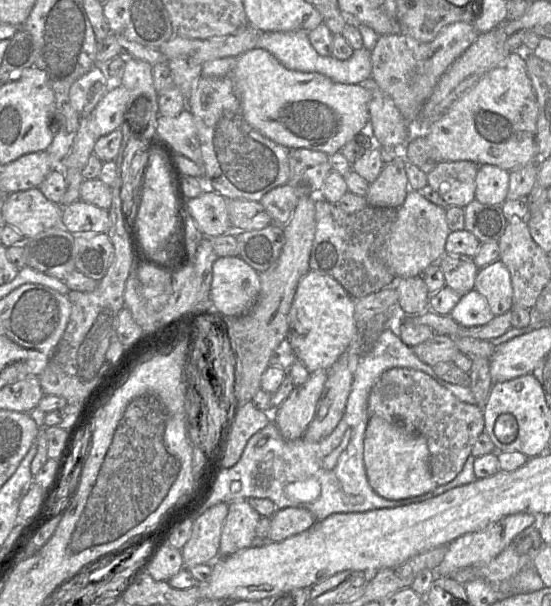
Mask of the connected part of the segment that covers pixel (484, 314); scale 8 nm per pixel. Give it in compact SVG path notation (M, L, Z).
M475 289L461 295L449 315L455 322L465 327L481 326L494 318L488 302Z

